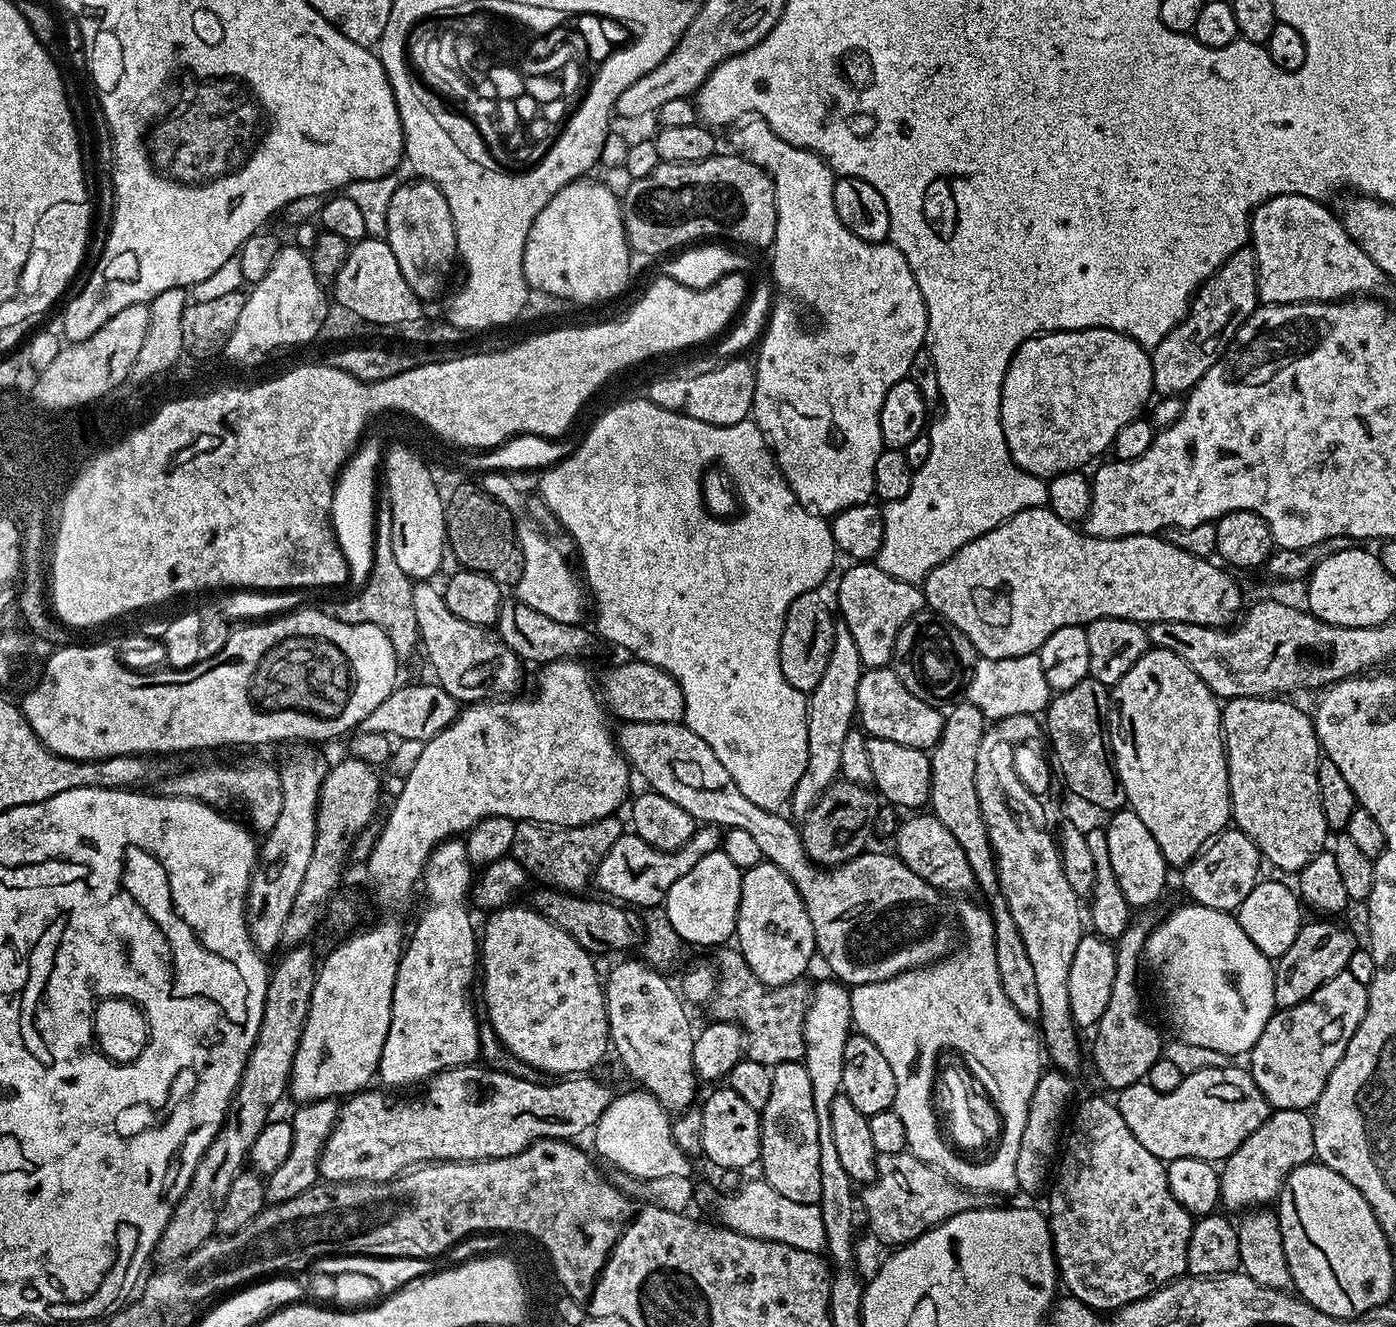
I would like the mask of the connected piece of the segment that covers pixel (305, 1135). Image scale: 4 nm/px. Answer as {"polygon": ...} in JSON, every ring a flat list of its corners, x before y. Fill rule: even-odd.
{"polygon":[[335,1099,311,1100,309,1104,300,1104,297,1112,290,1116,294,1142,290,1146,290,1154,274,1174,266,1177,264,1194,269,1205,290,1202,290,1198,298,1198,306,1190,317,1183,320,1176,320,1151,332,1132,332,1126,338,1119,338,1104]]}

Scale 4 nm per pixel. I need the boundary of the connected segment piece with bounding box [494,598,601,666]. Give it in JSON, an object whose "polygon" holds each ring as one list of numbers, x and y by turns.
{"polygon":[[518,598,511,599,505,599,501,603,500,617,494,628,500,640,521,661,528,663,529,660,535,666,546,666,550,661,588,658,588,655,599,650,599,637,590,628,584,628,585,625,556,622,539,610,530,610,530,606,526,606]]}

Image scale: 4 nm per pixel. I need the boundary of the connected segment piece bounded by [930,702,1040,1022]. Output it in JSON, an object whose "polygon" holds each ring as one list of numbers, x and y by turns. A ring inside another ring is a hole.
{"polygon":[[956,702,947,709,940,741,930,752,932,761,930,812,950,830,951,834,954,834,962,850,965,851,966,858,969,859,977,889,980,892,984,891,992,899,990,915,994,926,994,958,998,958,998,978,1002,982,1002,990,1006,990,1006,998,1010,998,1014,1010,1018,1010,1022,1018,1036,1022,1040,1018,1040,1007,1034,969,1030,967,1030,957,1026,945,1022,942,1022,934,1018,934,1018,926,1014,926,1014,914,1010,914,1010,906,1000,892,996,856,992,853,988,827,982,818,982,810,978,802,976,772,978,762,982,759,985,731,986,721,978,706,967,702],[956,724,964,724,965,730,972,732,972,736,967,736,962,729,956,728]]}

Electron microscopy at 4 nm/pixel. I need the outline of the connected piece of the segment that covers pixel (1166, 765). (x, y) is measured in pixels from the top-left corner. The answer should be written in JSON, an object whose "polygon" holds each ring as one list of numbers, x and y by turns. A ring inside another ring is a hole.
{"polygon":[[1152,648,1122,678,1118,683,1111,685,1110,699,1108,702,1108,733,1112,743,1112,756,1116,759,1116,773,1126,790,1128,799,1127,807,1138,818,1142,818,1142,823,1150,834,1154,834,1154,842,1158,842,1158,850,1162,850,1162,858,1173,869,1183,869,1185,864,1191,862,1195,856,1199,856,1201,848,1212,839,1213,836,1220,835,1229,827,1232,819,1232,803,1230,802,1230,782,1228,781,1228,754,1224,751,1224,730,1222,727,1222,704,1213,692,1190,670,1190,666,1178,654,1170,654,1170,650]]}

